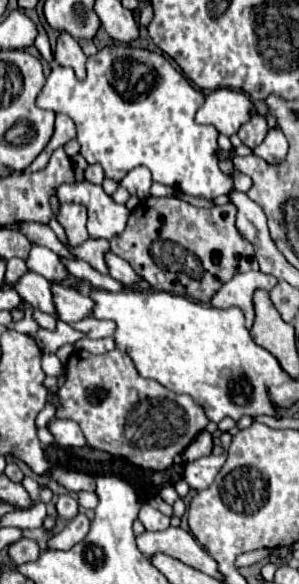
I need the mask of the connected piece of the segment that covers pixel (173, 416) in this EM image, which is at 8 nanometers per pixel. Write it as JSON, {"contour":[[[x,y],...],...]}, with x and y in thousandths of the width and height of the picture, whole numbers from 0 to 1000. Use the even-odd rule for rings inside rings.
{"contour":[[[254,599],[221,623],[221,654],[194,671],[201,695],[187,716],[247,719],[308,767],[348,771],[381,781],[415,781],[441,795],[508,805],[555,805],[582,781],[689,733],[696,716],[635,678],[569,671],[508,651],[508,705],[502,705],[502,651],[475,647],[441,623],[441,613],[408,599],[355,606],[301,606]],[[294,668],[334,671],[334,685],[308,685]],[[441,705],[441,740],[435,740]]]}

